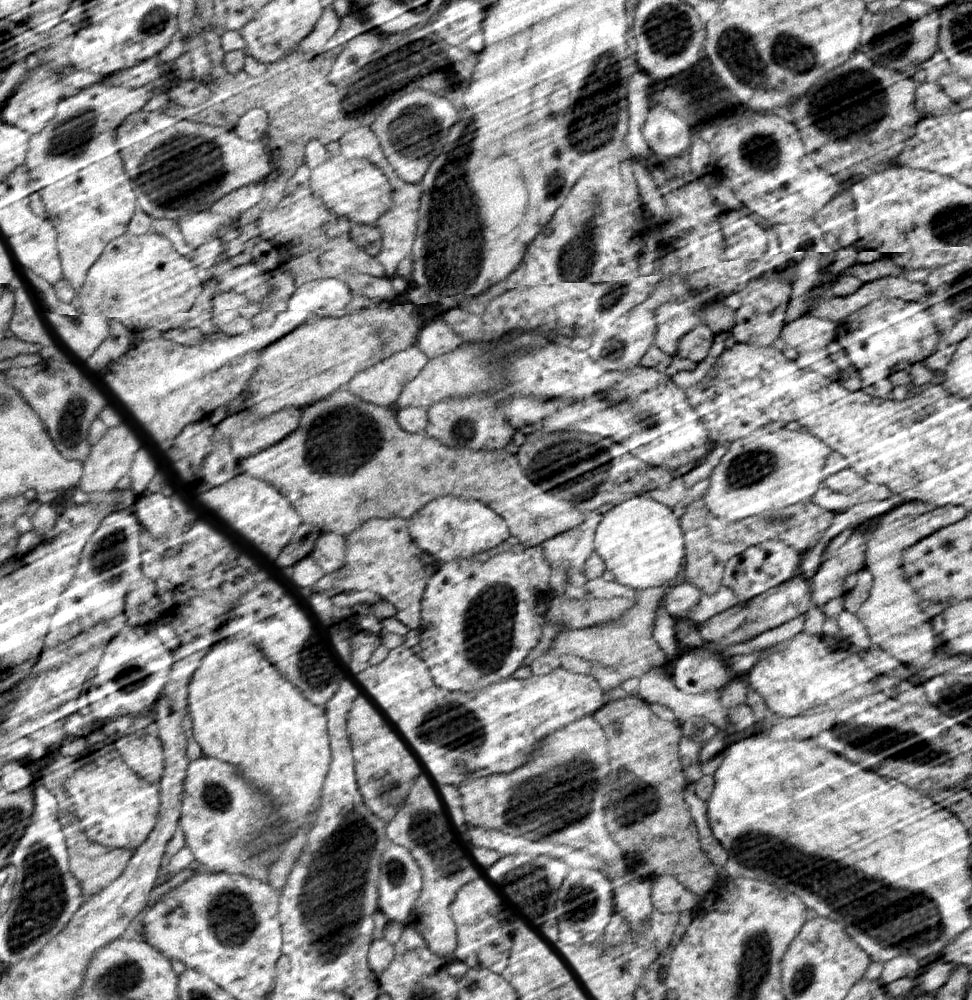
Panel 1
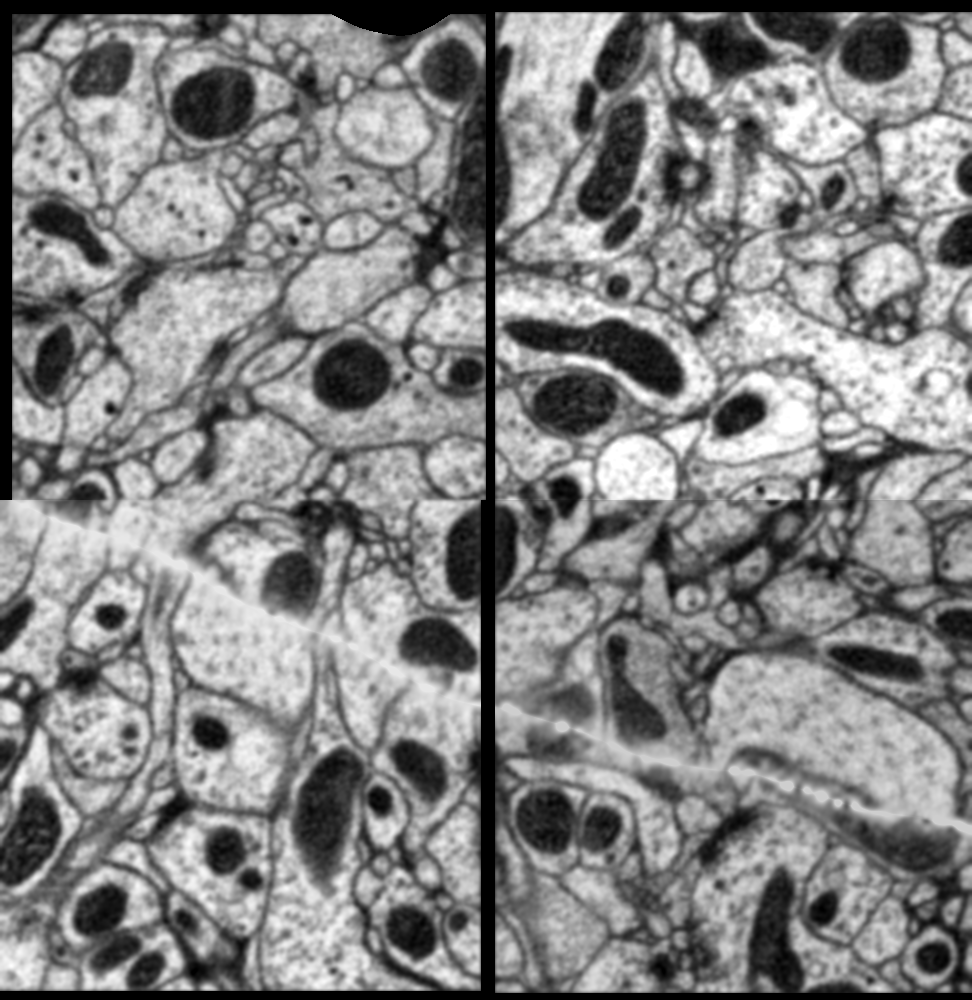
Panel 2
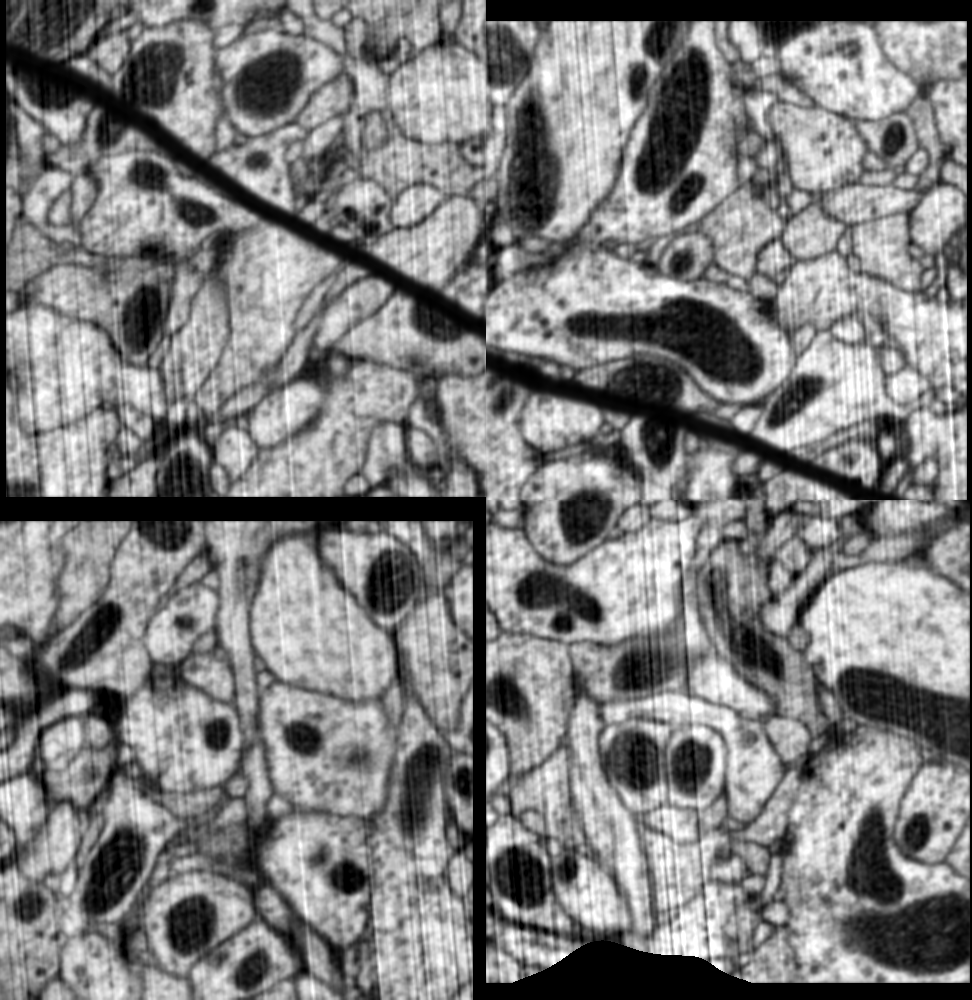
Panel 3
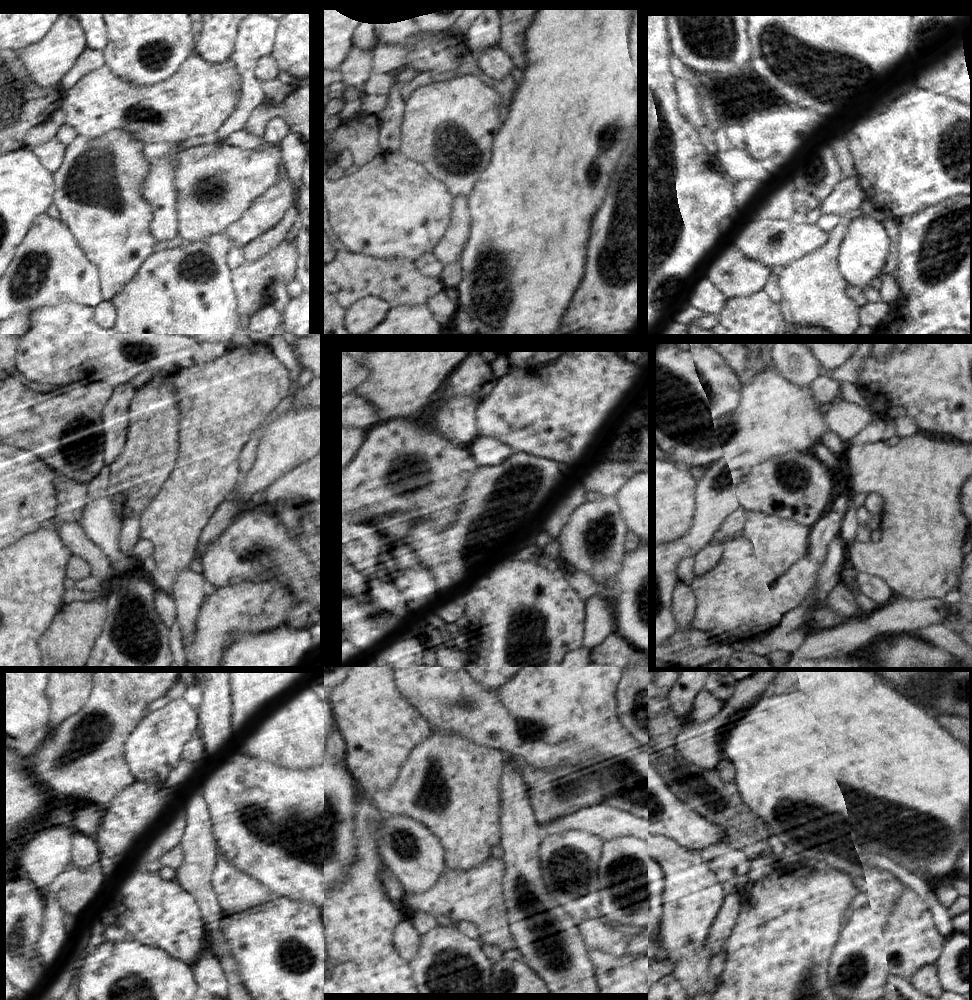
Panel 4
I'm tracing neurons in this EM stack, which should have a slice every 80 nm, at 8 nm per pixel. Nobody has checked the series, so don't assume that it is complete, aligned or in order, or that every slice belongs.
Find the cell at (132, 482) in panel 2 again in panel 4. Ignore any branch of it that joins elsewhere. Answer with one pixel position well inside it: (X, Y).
(188, 591)

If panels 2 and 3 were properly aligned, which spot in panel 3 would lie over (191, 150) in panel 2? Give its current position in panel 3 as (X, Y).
(248, 139)

